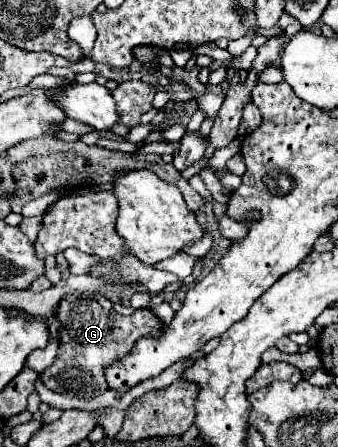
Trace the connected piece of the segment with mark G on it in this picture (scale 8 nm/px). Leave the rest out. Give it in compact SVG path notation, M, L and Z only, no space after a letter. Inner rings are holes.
M77 292L67 294L57 308L57 318L61 322L59 330L59 354L55 362L41 372L43 384L59 394L73 394L81 398L93 398L107 390L105 382L105 366L113 360L127 356L133 350L135 342L143 336L157 338L163 334L163 322L155 318L149 308L135 310L129 316L123 316L113 310L111 300L103 294Z

